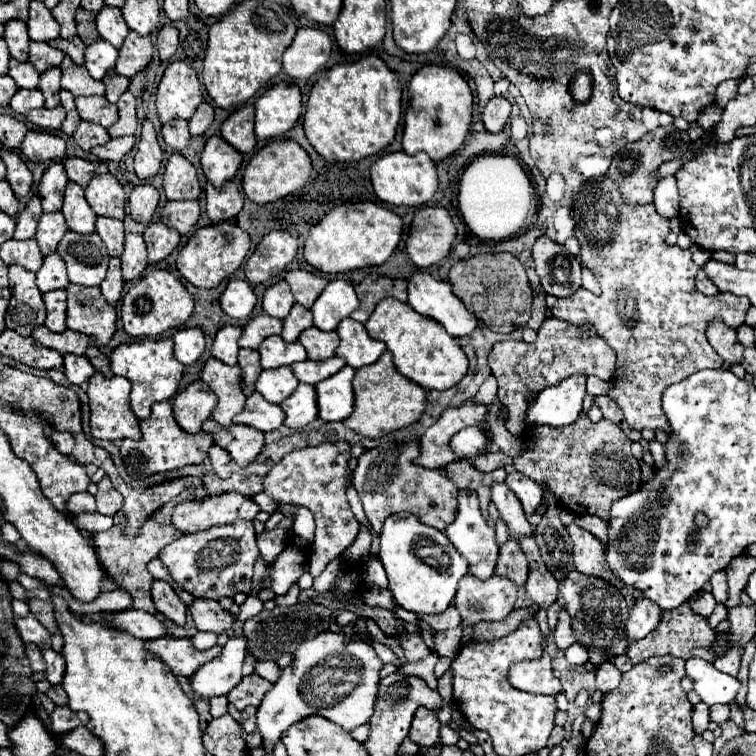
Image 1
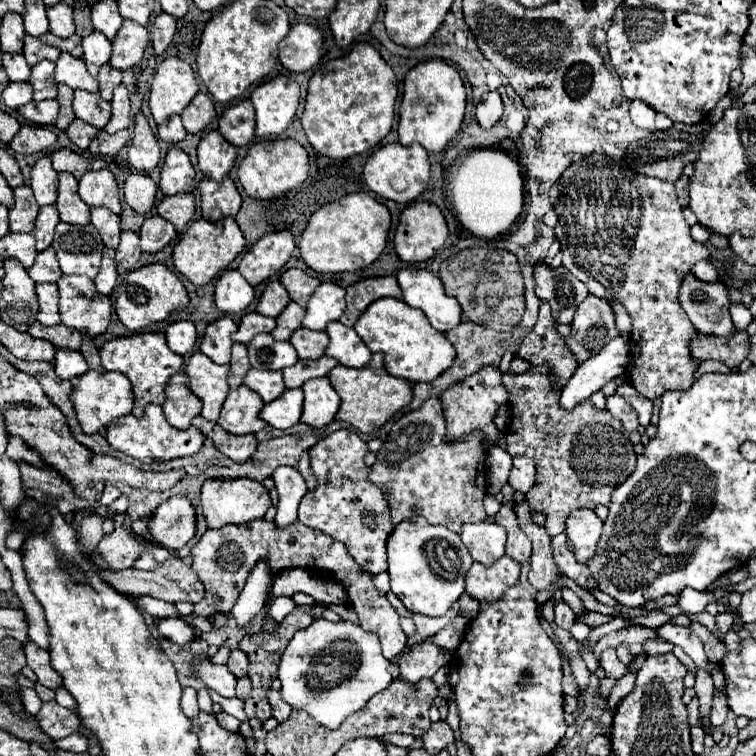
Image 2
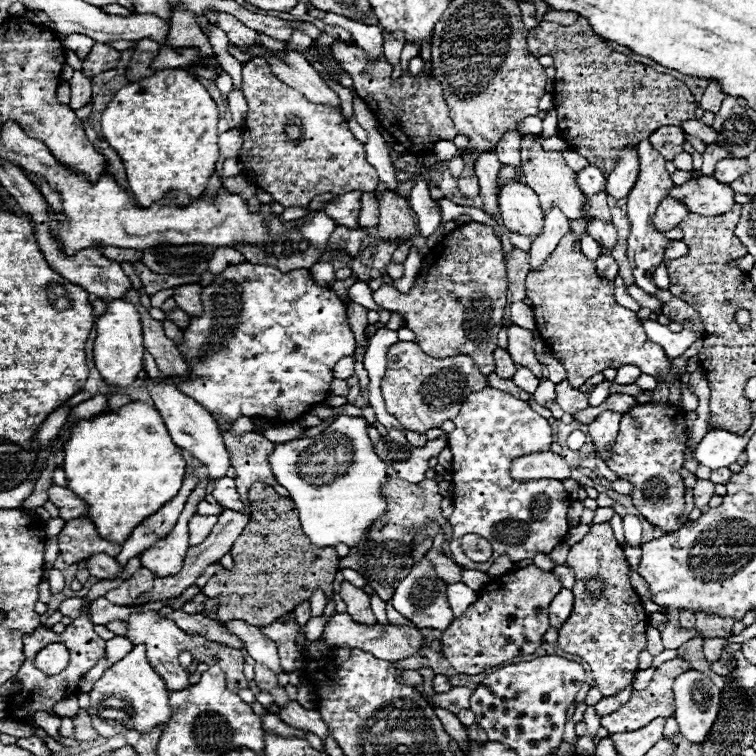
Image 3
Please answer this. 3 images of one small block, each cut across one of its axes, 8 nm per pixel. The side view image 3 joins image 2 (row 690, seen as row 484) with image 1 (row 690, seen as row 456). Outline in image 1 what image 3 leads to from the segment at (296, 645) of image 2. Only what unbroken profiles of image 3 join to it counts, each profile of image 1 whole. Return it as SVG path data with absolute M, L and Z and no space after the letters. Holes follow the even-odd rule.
M320 632L318 636L304 640L294 652L292 664L282 670L278 682L258 706L262 748L272 752L280 734L304 716L328 718L344 730L354 730L360 724L366 724L374 712L382 666L382 660L370 644L364 640L352 640L346 644L344 632Z

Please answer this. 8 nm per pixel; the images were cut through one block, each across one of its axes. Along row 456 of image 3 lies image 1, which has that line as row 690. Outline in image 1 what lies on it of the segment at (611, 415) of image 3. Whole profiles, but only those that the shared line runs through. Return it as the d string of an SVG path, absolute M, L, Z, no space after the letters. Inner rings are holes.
M608 660L596 672L596 686L602 692L610 692L612 688L616 688L620 684L620 678L622 678L622 672L614 666L612 660Z

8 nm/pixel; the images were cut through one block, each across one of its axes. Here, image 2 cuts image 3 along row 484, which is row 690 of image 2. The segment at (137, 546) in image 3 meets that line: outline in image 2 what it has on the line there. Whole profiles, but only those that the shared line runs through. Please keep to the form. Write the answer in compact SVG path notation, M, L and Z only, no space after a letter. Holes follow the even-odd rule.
M184 688L182 690L182 702L180 702L180 706L182 706L182 712L188 714L188 718L198 716L200 708L198 708L198 702L196 702L196 690L194 688Z

